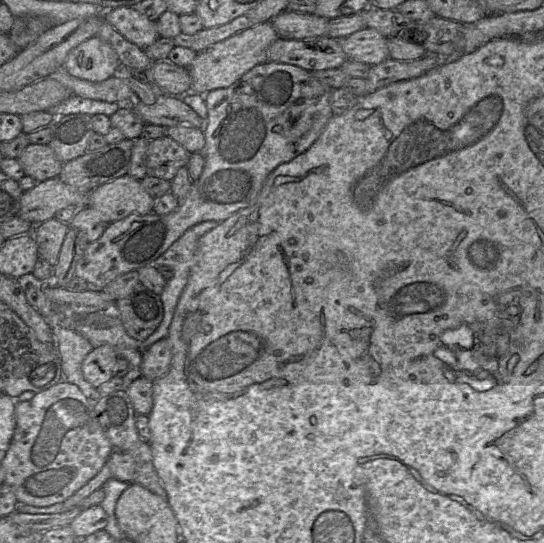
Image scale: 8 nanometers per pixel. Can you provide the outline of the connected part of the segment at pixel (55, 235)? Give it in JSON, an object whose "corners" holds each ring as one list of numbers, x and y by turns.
{"corners":[[55,218,49,219,33,229,33,236,38,247,38,254,53,267,57,264,60,250,69,229,69,224]]}

